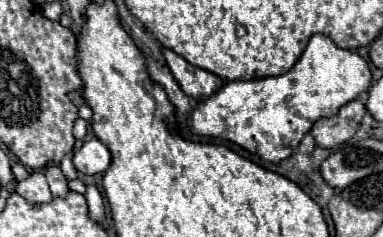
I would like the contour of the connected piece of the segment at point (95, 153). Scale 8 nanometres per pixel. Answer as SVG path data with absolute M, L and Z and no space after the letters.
M93 137L89 141L85 141L73 157L73 163L77 167L77 171L85 173L85 175L95 175L95 173L105 173L107 167L111 165L111 151L107 149L107 145Z

